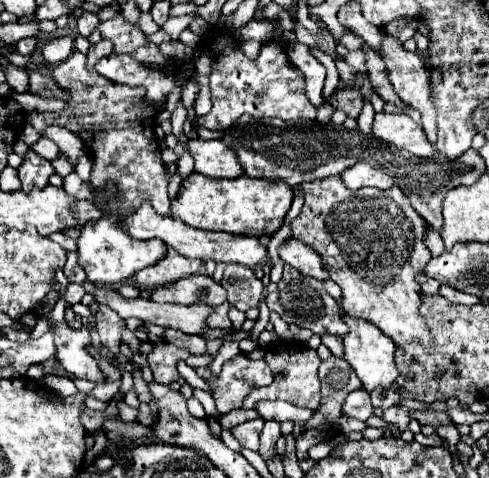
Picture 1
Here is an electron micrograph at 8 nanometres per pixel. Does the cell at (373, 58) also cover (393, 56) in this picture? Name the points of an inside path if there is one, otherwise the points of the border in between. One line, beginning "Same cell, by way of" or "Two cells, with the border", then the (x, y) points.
Two cells, with the border (379, 51), (384, 59), (388, 78), (394, 92), (407, 106)

